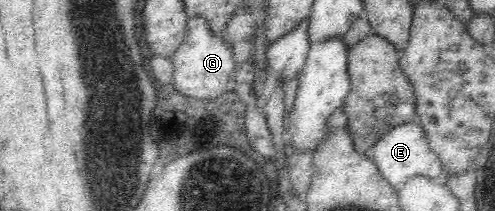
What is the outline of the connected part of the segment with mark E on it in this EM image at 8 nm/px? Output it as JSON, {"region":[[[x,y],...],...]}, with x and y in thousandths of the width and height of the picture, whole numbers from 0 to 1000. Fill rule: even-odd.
{"region":[[[842,569],[792,597],[790,621],[784,621],[772,645],[745,706],[743,725],[754,773],[762,782],[770,834],[798,900],[804,900],[810,877],[834,839],[861,839],[875,853],[899,810],[895,777],[887,763],[887,739],[875,725],[871,692],[867,692],[867,664],[859,645],[859,616],[851,607],[851,588]]]}

